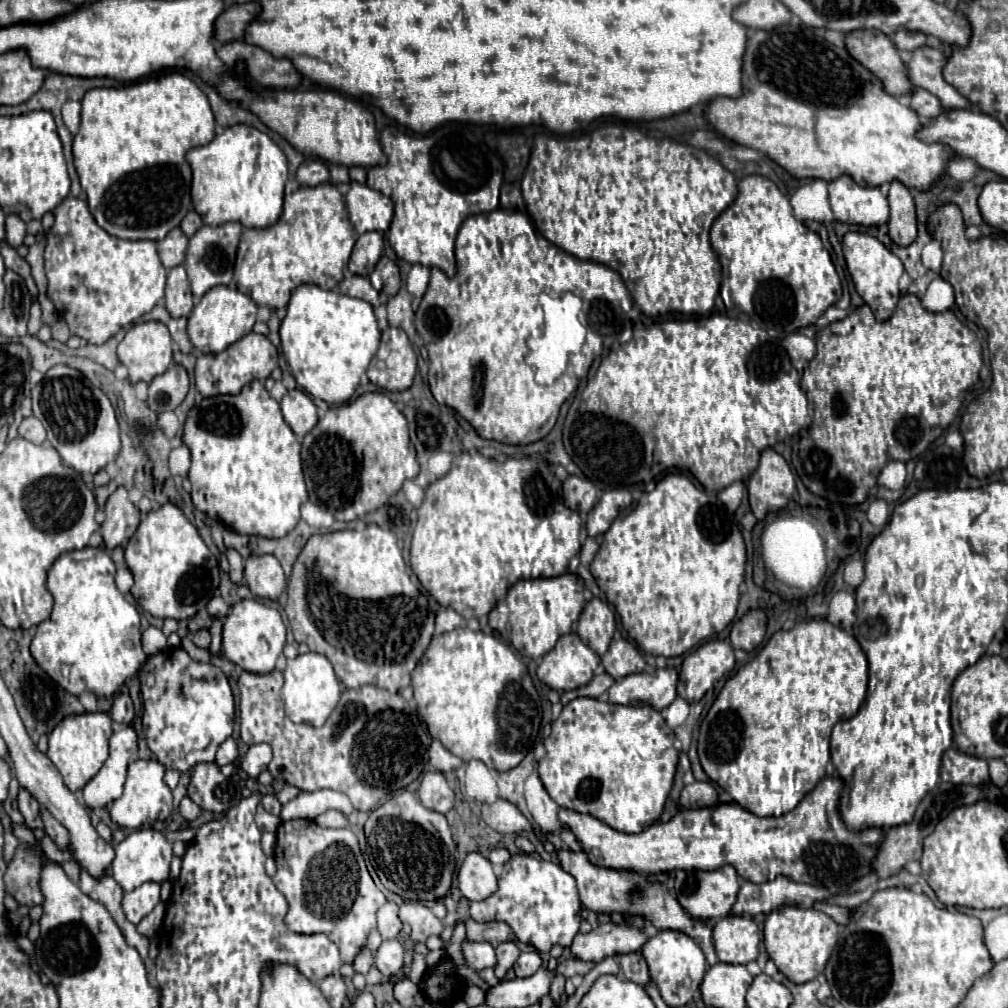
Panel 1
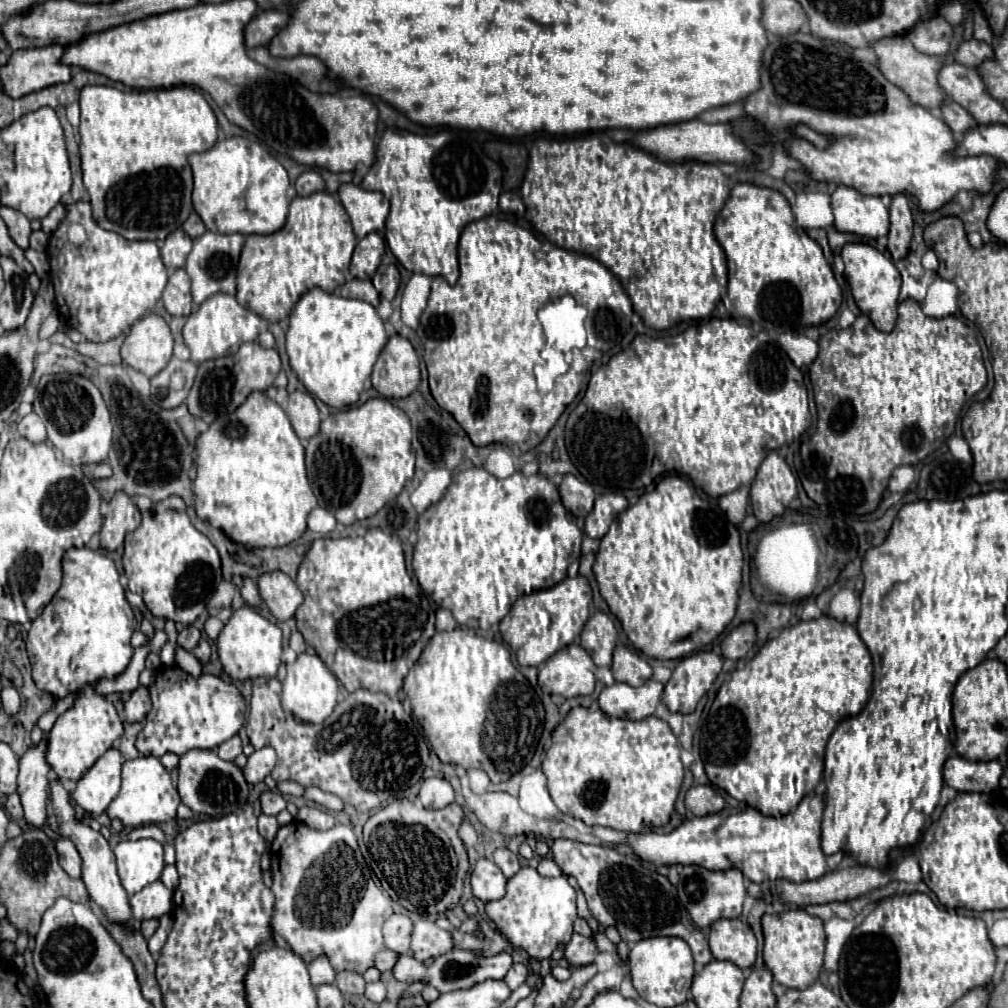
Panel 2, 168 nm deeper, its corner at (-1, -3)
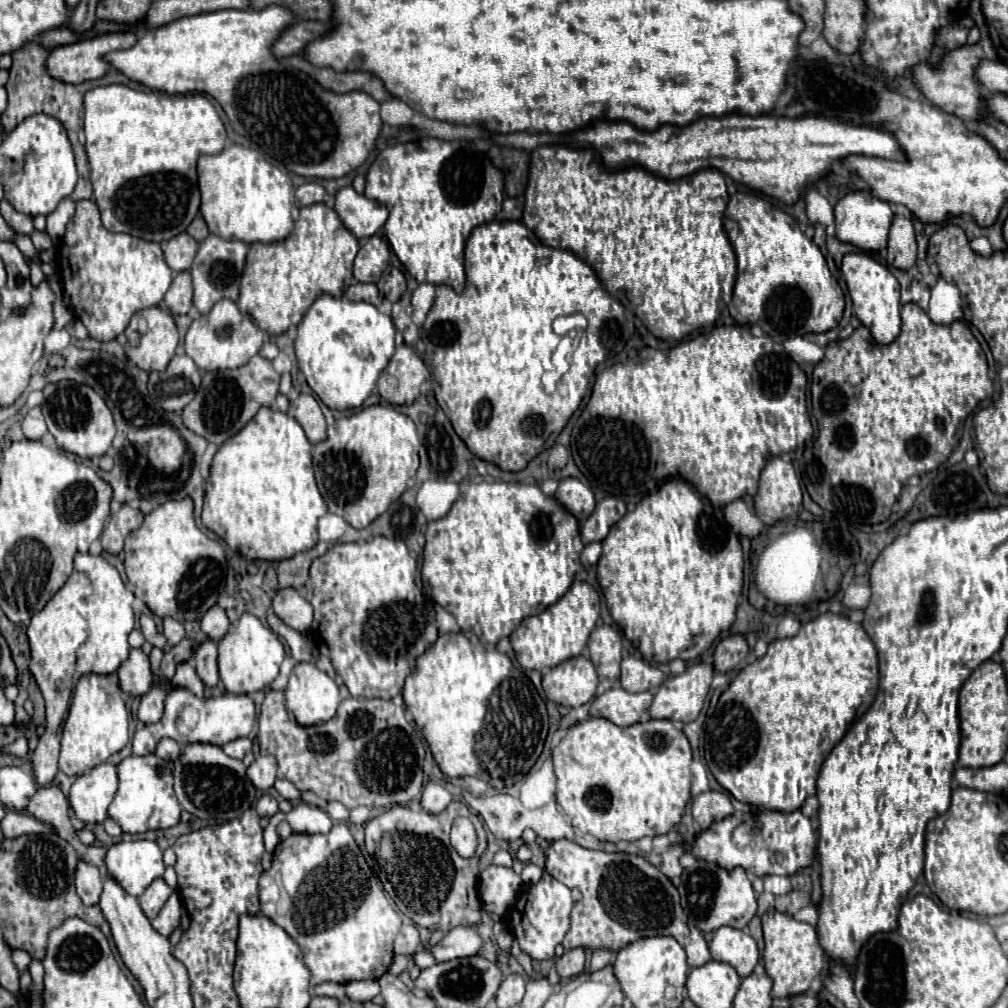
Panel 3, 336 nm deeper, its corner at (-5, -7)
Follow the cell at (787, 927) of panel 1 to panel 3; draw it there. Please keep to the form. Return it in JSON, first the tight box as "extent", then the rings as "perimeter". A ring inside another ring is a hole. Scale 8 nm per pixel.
{"extent":[763,911,827,997],"perimeter":[[[779,911],[763,913],[763,935],[765,935],[765,951],[763,963],[767,975],[773,979],[773,997],[791,997],[805,993],[811,983],[821,975],[827,957],[819,943],[817,929],[809,923],[795,921],[791,915]]]}

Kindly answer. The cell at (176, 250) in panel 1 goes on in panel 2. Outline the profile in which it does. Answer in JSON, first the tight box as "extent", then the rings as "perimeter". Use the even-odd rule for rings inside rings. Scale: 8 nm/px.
{"extent":[161,229,191,271],"perimeter":[[[175,229],[161,243],[161,257],[169,271],[175,271],[185,265],[185,259],[191,251],[191,237],[183,229]]]}

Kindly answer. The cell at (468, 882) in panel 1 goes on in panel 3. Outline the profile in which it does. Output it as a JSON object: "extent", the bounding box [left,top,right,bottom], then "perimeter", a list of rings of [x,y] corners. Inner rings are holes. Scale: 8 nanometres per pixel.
{"extent":[477,865,523,915],"perimeter":[[[489,865],[481,871],[477,885],[483,909],[497,915],[507,913],[507,909],[517,901],[521,885],[523,881],[513,869]]]}

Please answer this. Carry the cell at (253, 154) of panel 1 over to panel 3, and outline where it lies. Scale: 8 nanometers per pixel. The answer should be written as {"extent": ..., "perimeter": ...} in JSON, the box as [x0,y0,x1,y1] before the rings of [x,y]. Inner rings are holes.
{"extent":[197,145,293,243],"perimeter":[[[231,145],[219,155],[203,155],[197,163],[201,215],[209,231],[221,239],[239,239],[245,243],[255,241],[281,241],[293,229],[293,185],[287,173],[265,161],[263,153]]]}

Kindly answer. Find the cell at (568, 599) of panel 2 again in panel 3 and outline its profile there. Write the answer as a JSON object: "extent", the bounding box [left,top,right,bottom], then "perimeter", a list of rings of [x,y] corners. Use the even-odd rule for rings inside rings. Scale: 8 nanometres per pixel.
{"extent":[509,581,601,671],"perimeter":[[[575,581],[571,589],[555,605],[547,607],[539,615],[523,619],[521,625],[511,633],[509,639],[515,649],[515,657],[519,665],[523,669],[541,671],[545,667],[555,667],[561,661],[567,661],[569,657],[581,655],[589,639],[589,633],[593,631],[599,619],[599,609],[601,607],[599,607],[597,591],[585,581]]]}

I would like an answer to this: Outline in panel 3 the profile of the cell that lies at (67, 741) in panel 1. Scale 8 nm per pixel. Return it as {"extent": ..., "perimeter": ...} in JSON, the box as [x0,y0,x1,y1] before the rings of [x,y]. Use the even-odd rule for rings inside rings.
{"extent":[59,673,129,777],"perimeter":[[[89,673],[81,677],[75,687],[71,701],[71,711],[63,727],[59,769],[73,777],[83,775],[87,769],[105,763],[113,753],[121,751],[129,743],[129,713],[125,707],[123,693],[117,685],[117,675],[95,675]]]}

